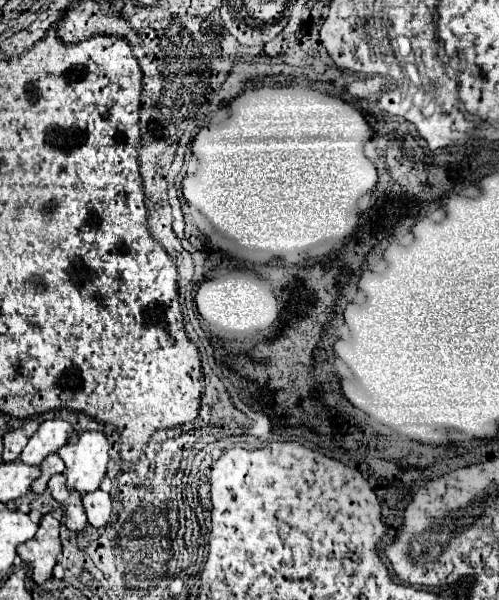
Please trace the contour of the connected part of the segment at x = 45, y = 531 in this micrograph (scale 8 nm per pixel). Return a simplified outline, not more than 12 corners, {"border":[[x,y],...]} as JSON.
{"border":[[62,510],[42,516],[32,540],[18,556],[44,584],[62,550],[58,528]]}

